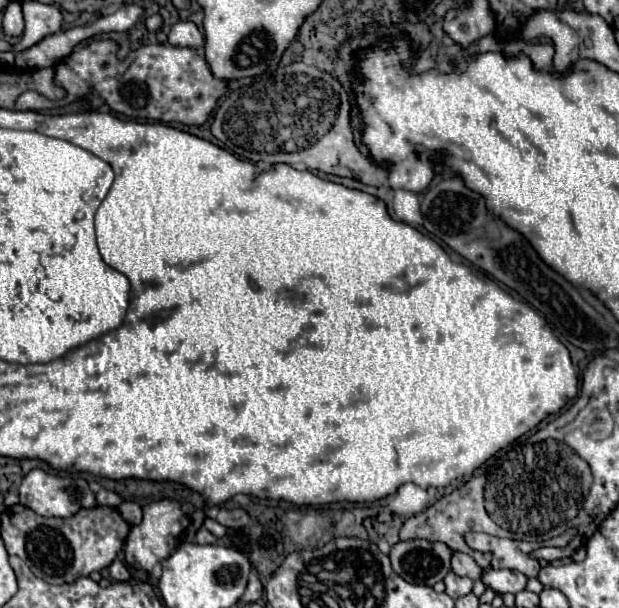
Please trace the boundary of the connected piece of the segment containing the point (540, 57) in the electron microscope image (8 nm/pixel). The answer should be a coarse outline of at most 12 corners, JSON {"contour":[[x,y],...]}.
{"contour":[[507,43],[505,55],[527,53],[537,69],[553,67],[553,45]]}

